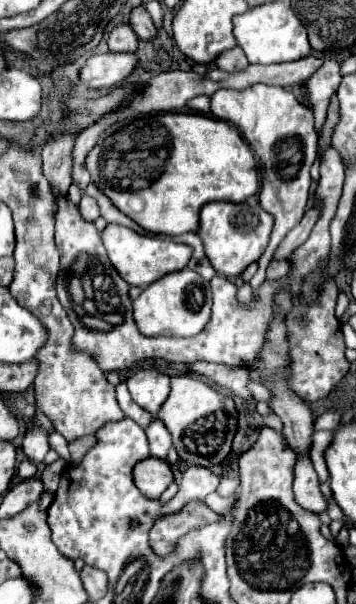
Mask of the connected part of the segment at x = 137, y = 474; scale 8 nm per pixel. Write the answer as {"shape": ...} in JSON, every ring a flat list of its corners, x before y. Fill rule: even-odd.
{"shape":[[145,458,133,468,133,480,145,498,159,498,173,482,173,470,161,458]]}

